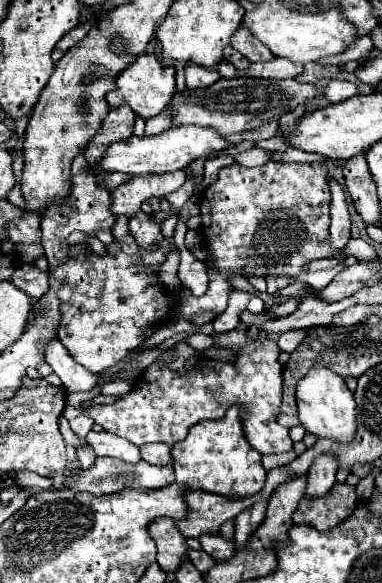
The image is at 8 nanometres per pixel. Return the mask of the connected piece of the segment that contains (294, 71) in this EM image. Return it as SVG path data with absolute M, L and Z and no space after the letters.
M275 57L269 63L251 63L247 71L239 71L239 75L247 77L265 77L265 79L295 79L303 73L301 63L291 63L289 59Z

